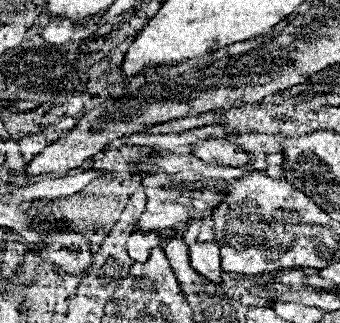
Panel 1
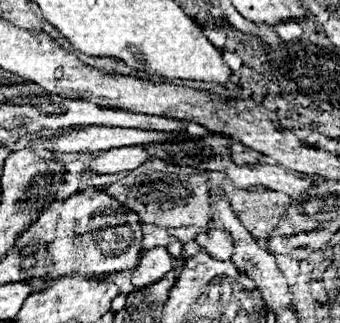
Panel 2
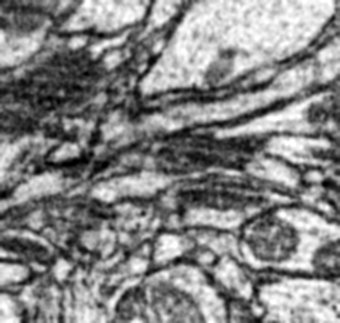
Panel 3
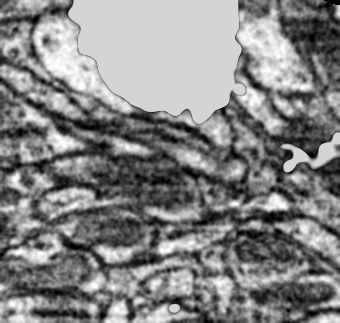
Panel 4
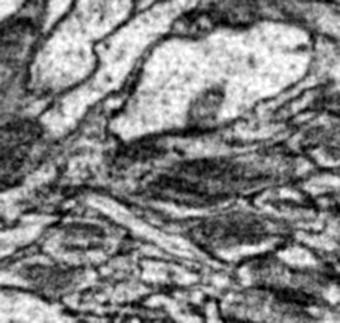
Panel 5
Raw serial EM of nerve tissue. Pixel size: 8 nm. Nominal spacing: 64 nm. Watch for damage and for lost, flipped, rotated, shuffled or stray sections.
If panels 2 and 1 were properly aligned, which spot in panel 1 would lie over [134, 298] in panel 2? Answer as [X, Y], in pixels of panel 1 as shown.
[223, 299]

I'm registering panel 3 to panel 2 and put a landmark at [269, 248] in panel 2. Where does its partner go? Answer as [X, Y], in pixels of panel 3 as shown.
[113, 258]

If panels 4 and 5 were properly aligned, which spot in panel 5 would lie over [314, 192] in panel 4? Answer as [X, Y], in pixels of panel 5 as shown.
[34, 178]

